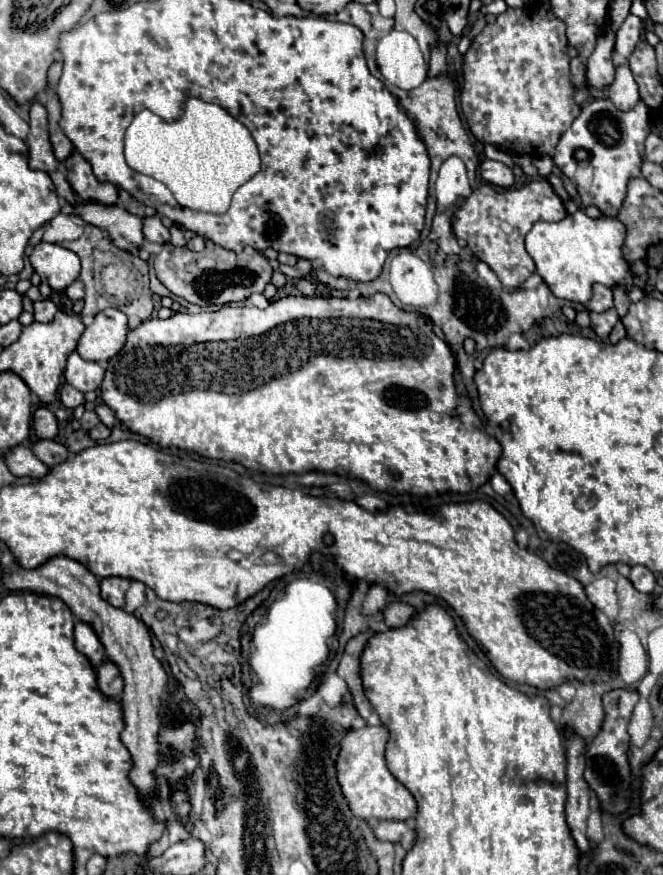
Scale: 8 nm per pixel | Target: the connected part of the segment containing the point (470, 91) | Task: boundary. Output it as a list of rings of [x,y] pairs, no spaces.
[[[538,2],[526,8],[508,8],[496,18],[494,24],[484,26],[462,58],[460,92],[460,104],[468,128],[482,144],[494,144],[498,150],[508,154],[534,152],[534,156],[552,156],[560,136],[580,114],[580,106],[574,102],[574,88],[568,76],[570,58],[564,54],[566,46],[564,22],[552,14],[548,2]]]

